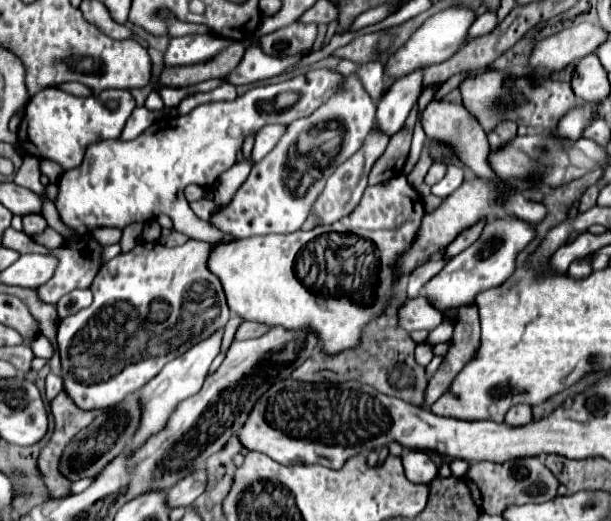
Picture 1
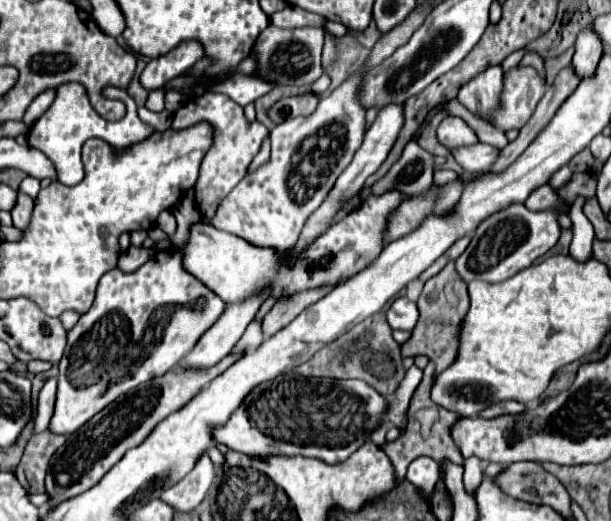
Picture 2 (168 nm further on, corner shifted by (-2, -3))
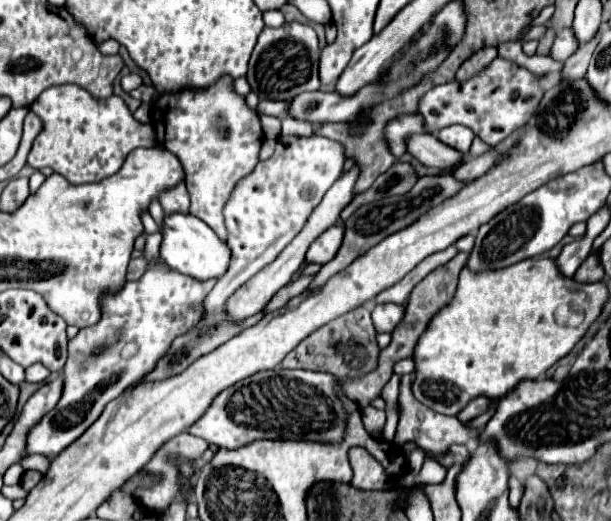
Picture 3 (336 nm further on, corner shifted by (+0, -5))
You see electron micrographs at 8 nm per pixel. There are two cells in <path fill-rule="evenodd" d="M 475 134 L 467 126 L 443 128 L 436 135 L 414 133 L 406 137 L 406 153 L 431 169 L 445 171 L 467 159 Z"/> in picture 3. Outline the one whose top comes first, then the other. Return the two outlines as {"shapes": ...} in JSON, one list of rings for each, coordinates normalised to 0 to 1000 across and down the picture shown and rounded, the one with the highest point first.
{"shapes":[[[[743,240],[725,246],[714,257],[718,271],[745,288],[755,292],[758,298],[766,299],[774,269],[779,265],[777,257],[764,242]]],[[[678,255],[663,267],[664,294],[689,311],[692,319],[705,324],[728,328],[746,317],[753,317],[764,305],[763,298],[725,276],[714,259],[699,255]]]]}

